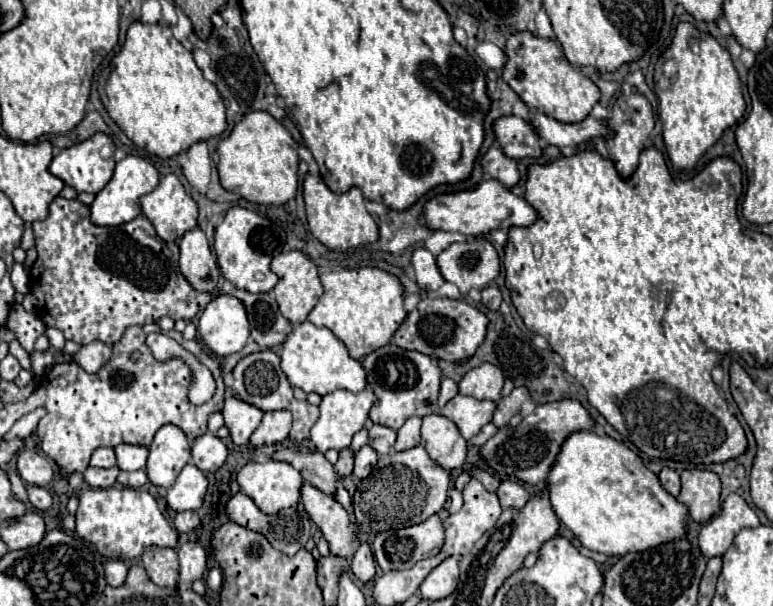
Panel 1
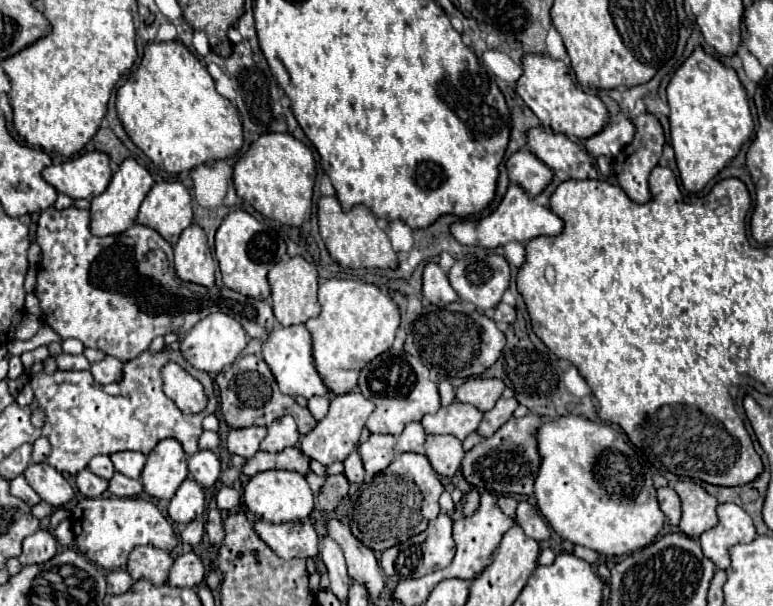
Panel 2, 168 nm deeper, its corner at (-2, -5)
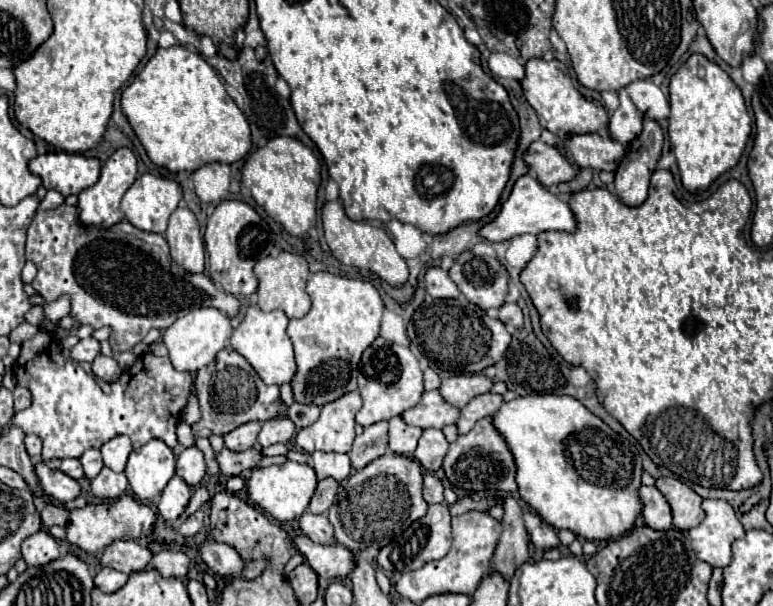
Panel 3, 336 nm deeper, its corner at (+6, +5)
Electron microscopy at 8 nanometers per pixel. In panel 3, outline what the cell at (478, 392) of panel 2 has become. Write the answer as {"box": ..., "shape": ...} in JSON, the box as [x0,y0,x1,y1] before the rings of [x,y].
{"box":[438,373,492,409],"shape":[[[474,373],[474,375],[448,377],[442,381],[438,391],[446,403],[462,409],[464,405],[468,405],[472,397],[488,393],[490,387],[492,387],[492,381],[488,377],[484,377],[482,373]]]}

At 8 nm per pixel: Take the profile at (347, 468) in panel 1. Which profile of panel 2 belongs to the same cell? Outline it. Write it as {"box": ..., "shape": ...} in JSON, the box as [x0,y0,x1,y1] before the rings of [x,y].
{"box":[318,473,348,511],"shape":[[[338,473],[338,475],[330,475],[324,483],[324,487],[320,489],[320,495],[318,495],[318,503],[324,511],[332,511],[340,499],[348,493],[348,479],[346,475]]]}

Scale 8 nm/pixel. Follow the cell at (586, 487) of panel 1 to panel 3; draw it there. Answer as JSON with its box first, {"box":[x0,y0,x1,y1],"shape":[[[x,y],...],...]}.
{"box":[492,395,642,541],"shape":[[[528,395],[502,403],[492,425],[502,433],[516,461],[516,485],[520,497],[554,529],[570,529],[588,541],[606,541],[624,535],[634,527],[642,511],[638,499],[642,459],[638,447],[612,431],[600,417],[590,413],[578,399],[568,395]]]}

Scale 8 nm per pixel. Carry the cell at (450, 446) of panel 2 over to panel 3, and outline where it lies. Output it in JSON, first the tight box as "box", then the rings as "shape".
{"box":[414,429,448,471],"shape":[[[424,429],[418,447],[414,451],[414,459],[426,469],[426,471],[438,471],[442,467],[442,461],[448,453],[448,441],[440,429]]]}

